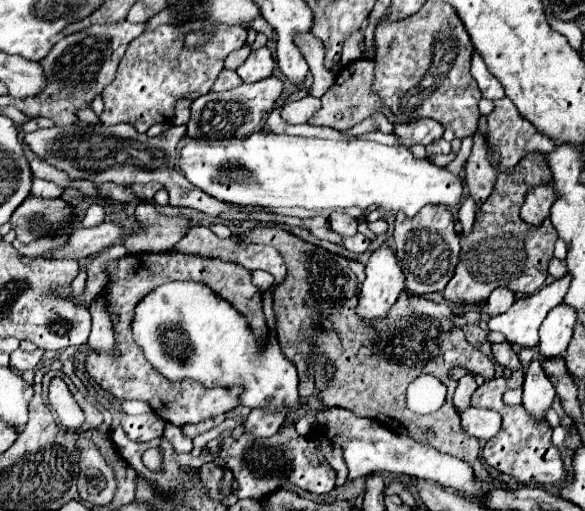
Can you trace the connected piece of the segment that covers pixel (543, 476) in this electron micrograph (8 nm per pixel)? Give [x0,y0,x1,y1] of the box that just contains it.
[472,376,566,486]

